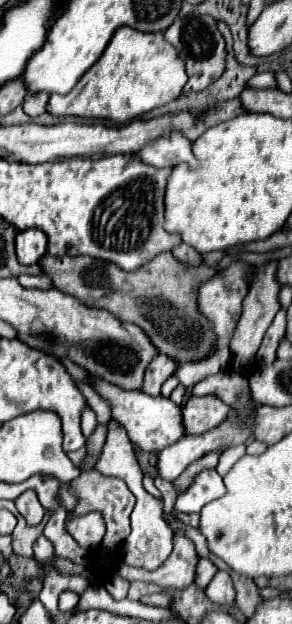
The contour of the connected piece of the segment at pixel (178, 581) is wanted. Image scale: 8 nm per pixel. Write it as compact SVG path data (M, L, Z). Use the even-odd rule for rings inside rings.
M174 535L174 551L170 557L156 569L156 571L146 571L140 567L130 567L130 565L120 565L114 575L122 575L128 581L146 581L152 585L158 585L160 589L176 589L182 591L190 587L196 579L196 565L200 555L194 549L194 543L186 539L184 535Z

